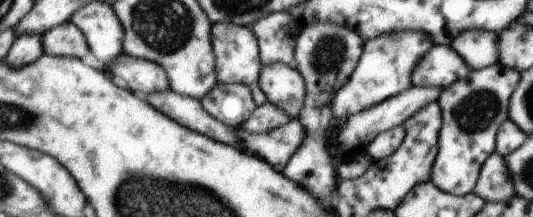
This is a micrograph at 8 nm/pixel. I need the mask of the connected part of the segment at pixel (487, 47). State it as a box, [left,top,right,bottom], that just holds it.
[450,30,499,70]

